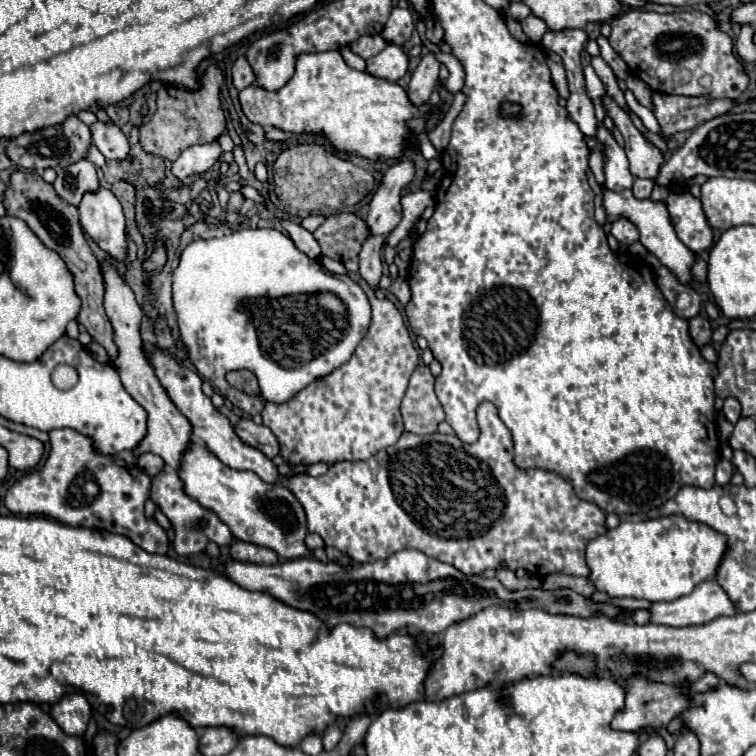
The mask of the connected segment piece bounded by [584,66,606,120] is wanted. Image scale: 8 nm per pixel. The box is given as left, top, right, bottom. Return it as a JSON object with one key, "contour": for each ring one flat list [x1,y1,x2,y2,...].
{"contour":[[586,66,584,68,584,84,586,84,586,92,594,104,594,110,596,110,596,116,600,120,604,120,604,104,602,104,602,98,606,96,606,86,602,84,602,80,596,76,594,68,592,66]]}

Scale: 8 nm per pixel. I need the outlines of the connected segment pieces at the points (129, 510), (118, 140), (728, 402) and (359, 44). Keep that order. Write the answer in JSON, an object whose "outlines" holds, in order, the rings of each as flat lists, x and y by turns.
{"outlines":[[[60,428,50,432,50,454,44,466,28,472,8,488,6,508,14,514,46,514,62,524,122,534,146,552,166,554,166,530,144,514,150,484,152,478,142,468,96,452,94,442,86,434]],[[96,120,92,126,92,142,94,146,106,156,106,158,116,158,122,160,128,156,128,140,122,134,122,130,110,120,110,122,100,122]],[[726,398,726,400,724,400,724,408,722,408,722,412,724,412,724,416,726,416,732,424,736,424,738,418,740,418,742,408,740,408,740,404,738,404,736,398]],[[360,36,358,40,354,40,350,44,352,52,356,52,358,56,362,56,364,60,376,56,378,52,382,52,386,48,386,42,380,36]]]}

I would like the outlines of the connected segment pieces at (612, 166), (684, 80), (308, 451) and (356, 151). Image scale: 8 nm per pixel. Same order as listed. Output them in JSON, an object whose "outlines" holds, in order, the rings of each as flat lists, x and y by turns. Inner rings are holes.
{"outlines":[[[598,122,598,132,596,138,604,144,604,172,606,172,606,188,620,192,626,188,632,188,634,176,628,168,628,158,624,154,624,148,616,142,612,130,604,126,604,122]],[[626,8,612,18,610,46,628,64,630,74,638,76,652,92,682,94,682,96,710,96,710,98,740,98,748,86,748,74,734,54,732,38,716,28,710,14,700,10,690,12,648,12,642,8],[710,74,712,84,706,88,698,80]],[[360,280,360,284,372,304,372,324,368,328,368,334,356,346,352,358,346,364,338,366,328,376,314,380,310,386,300,390,292,400,284,404,266,404,262,412,264,424,272,430,272,434,280,442,280,456,290,466,298,464,310,466,316,462,332,466,344,460,368,460,376,452,396,444,398,436,404,430,400,416,400,400,408,388,412,370,418,366,418,352,410,340,410,334,404,326,398,308,386,298,376,298,376,294,364,280]],[[336,50,300,54,296,58,294,76,280,90,270,92,258,84,250,84,250,88,240,92,240,104,246,118,254,124,280,128,292,134,326,136,336,152,368,160,400,158,408,132,412,132,406,120,430,110,428,104,420,108,412,106,406,90,398,84,350,68]]]}

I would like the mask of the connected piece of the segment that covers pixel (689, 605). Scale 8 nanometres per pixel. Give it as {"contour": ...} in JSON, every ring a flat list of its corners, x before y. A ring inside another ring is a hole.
{"contour":[[716,580,700,582,688,596,672,602,656,602,648,608,652,624,666,626,694,626,706,624,718,616,732,616,736,606,728,600,726,592]]}

